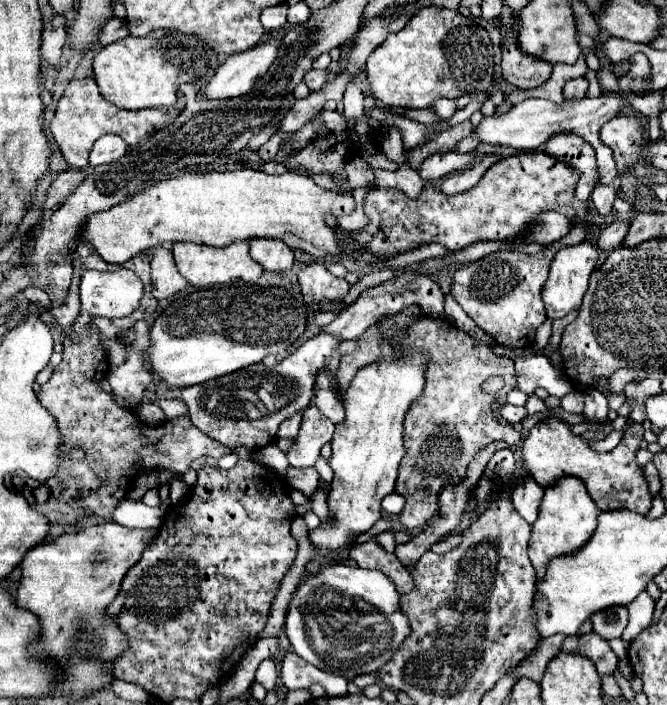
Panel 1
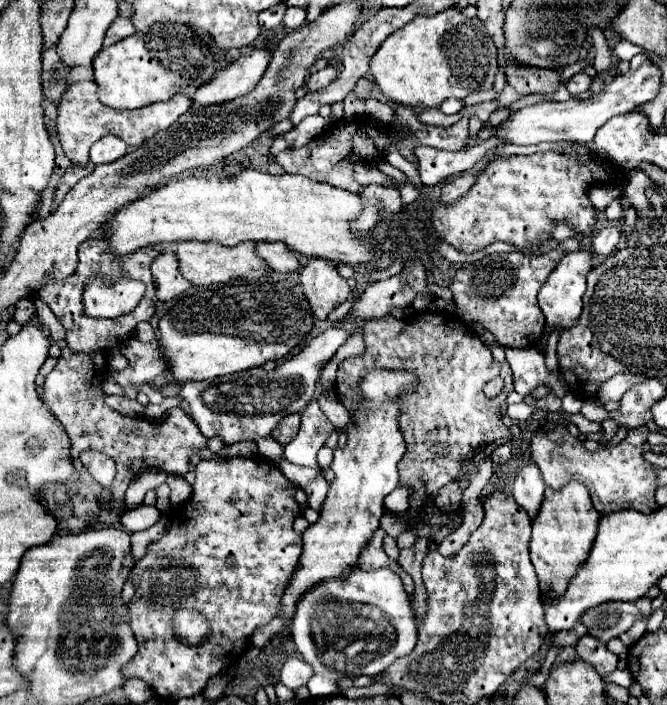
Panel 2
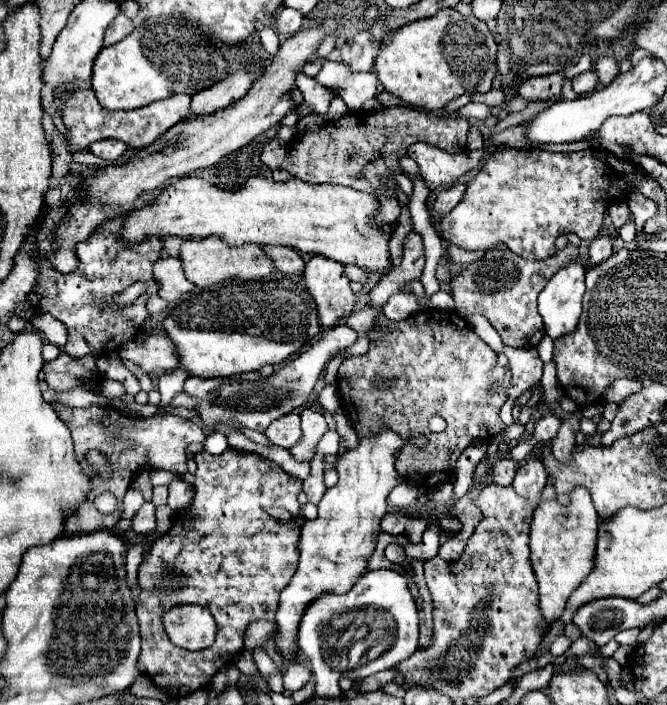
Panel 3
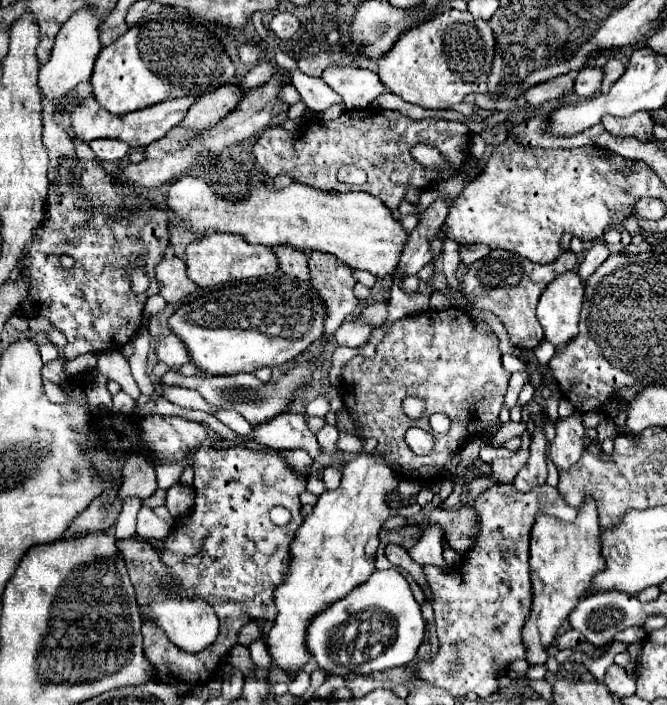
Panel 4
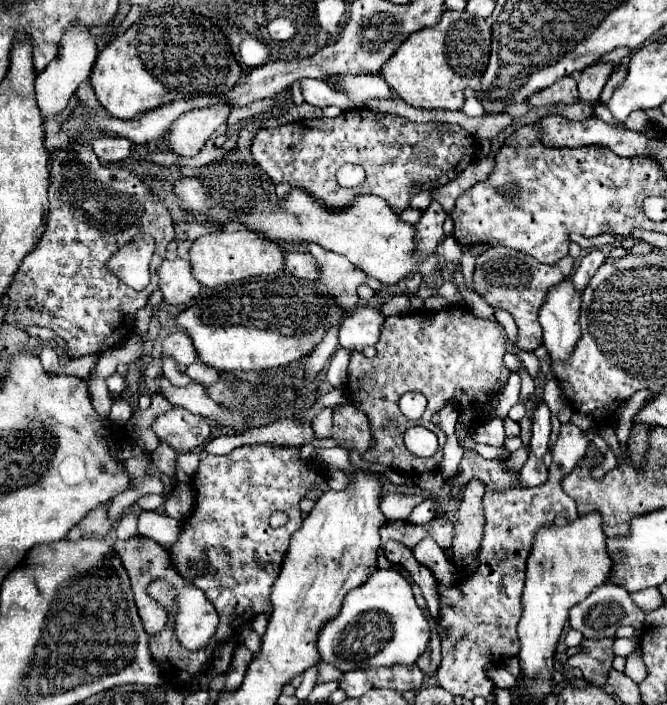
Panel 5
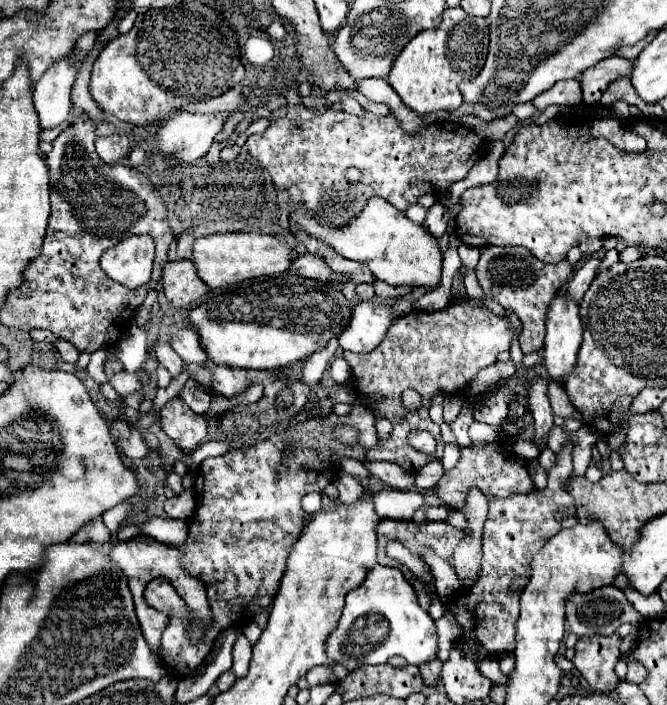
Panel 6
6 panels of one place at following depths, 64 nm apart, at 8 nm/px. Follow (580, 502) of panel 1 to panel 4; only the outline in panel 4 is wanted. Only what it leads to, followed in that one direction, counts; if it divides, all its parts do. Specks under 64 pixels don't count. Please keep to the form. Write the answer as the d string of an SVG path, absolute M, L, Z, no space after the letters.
M586 500L578 510L578 518L568 524L552 516L540 514L532 528L530 540L530 580L532 580L532 610L522 628L526 662L530 666L544 666L548 648L558 636L558 628L568 618L572 608L590 590L592 578L606 568L600 552L600 524L596 502Z

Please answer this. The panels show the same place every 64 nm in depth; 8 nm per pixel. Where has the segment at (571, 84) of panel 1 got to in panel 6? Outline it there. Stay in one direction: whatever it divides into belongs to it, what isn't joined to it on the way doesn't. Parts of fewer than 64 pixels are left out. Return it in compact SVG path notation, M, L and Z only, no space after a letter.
M610 56L608 60L602 60L600 64L592 66L590 70L586 70L580 76L580 84L582 84L582 92L584 92L584 102L586 104L598 104L604 90L616 82L622 76L630 76L632 74L632 60L620 58L620 56Z

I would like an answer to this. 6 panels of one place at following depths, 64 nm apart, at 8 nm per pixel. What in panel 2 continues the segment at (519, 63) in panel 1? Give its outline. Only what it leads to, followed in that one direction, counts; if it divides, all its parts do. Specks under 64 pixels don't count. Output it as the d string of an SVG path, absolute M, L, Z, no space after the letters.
M516 64L506 66L506 78L518 94L554 94L562 80L556 70L516 68Z

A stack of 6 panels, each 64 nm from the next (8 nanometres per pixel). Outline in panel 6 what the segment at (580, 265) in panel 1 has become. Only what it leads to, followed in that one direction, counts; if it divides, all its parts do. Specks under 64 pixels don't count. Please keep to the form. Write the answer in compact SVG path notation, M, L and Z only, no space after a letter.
M558 294L546 316L546 340L544 340L544 366L550 378L562 384L576 366L576 356L582 344L582 324L578 316L578 304Z

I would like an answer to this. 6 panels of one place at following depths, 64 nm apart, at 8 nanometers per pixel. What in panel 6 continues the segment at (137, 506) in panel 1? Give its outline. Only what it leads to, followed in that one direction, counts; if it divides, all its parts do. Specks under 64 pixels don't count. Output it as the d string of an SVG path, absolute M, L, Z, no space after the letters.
M150 518L142 524L142 532L168 546L180 546L188 538L188 524L172 518Z

